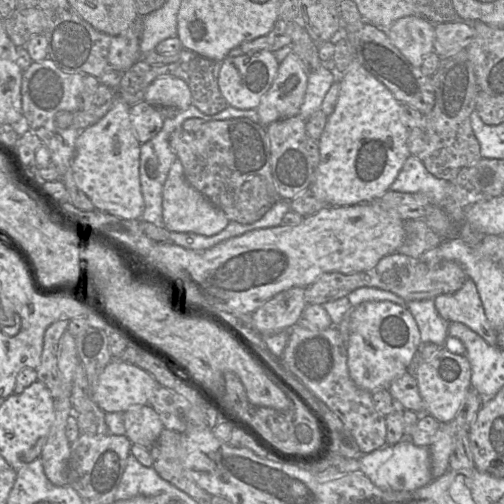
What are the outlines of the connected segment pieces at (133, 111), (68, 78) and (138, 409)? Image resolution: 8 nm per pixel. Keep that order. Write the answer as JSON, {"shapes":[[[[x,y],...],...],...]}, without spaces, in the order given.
{"shapes":[[[[144,100],[130,106],[129,113],[132,129],[141,144],[151,140],[163,128],[164,118],[160,108]]],[[[46,58],[40,62],[33,62],[22,74],[22,112],[29,129],[36,134],[50,154],[50,161],[58,170],[59,177],[65,175],[70,168],[75,154],[75,144],[80,131],[74,128],[62,129],[56,125],[56,115],[59,112],[78,111],[78,95],[82,89],[83,76],[67,74],[57,65]]],[[[148,404],[138,405],[128,409],[122,415],[126,437],[132,444],[150,450],[164,429],[156,411]]]]}

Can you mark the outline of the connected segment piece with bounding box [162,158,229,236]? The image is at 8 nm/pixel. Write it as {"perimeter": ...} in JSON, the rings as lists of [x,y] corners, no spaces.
{"perimeter":[[[181,161],[172,164],[163,187],[163,226],[169,232],[188,232],[213,236],[226,228],[229,220],[225,213],[215,207],[185,179]]]}

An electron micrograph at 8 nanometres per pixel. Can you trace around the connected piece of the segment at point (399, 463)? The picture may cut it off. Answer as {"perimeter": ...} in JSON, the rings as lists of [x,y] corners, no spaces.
{"perimeter":[[[407,437],[395,445],[385,445],[358,459],[359,472],[365,475],[378,488],[388,491],[412,491],[429,484],[431,474],[430,453],[427,447],[416,446]]]}

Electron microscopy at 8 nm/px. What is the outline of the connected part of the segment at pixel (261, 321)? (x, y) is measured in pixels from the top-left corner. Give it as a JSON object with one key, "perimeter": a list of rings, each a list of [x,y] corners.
{"perimeter":[[[294,287],[278,293],[261,307],[251,318],[257,331],[262,335],[271,335],[290,330],[301,320],[306,307],[305,288]]]}

